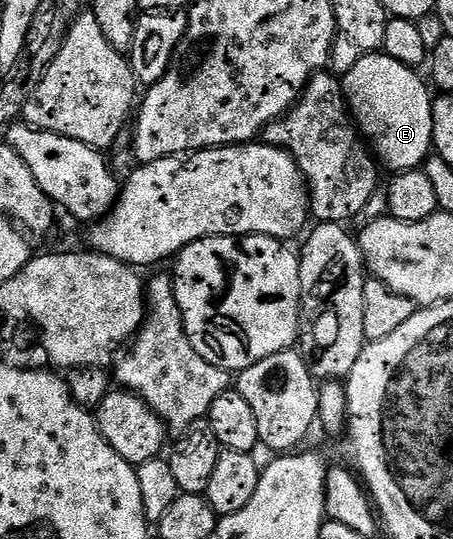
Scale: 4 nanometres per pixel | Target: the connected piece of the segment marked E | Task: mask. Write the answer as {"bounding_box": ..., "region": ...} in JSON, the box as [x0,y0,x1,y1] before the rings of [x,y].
{"bounding_box":[342,51,433,171],"region":[[[384,51],[371,52],[358,59],[358,63],[342,77],[344,99],[348,103],[353,122],[365,142],[378,158],[381,166],[389,165],[392,171],[419,169],[433,152],[432,148],[432,99],[429,86],[415,68],[403,65]]]}

